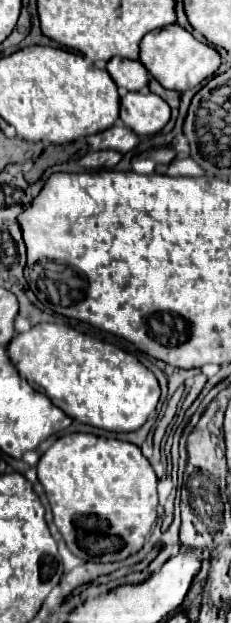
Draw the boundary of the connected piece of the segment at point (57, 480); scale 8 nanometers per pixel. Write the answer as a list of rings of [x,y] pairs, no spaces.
[[[70,433],[60,437],[38,461],[38,481],[44,487],[66,547],[92,563],[124,561],[138,553],[156,521],[156,475],[148,459],[132,443]]]

